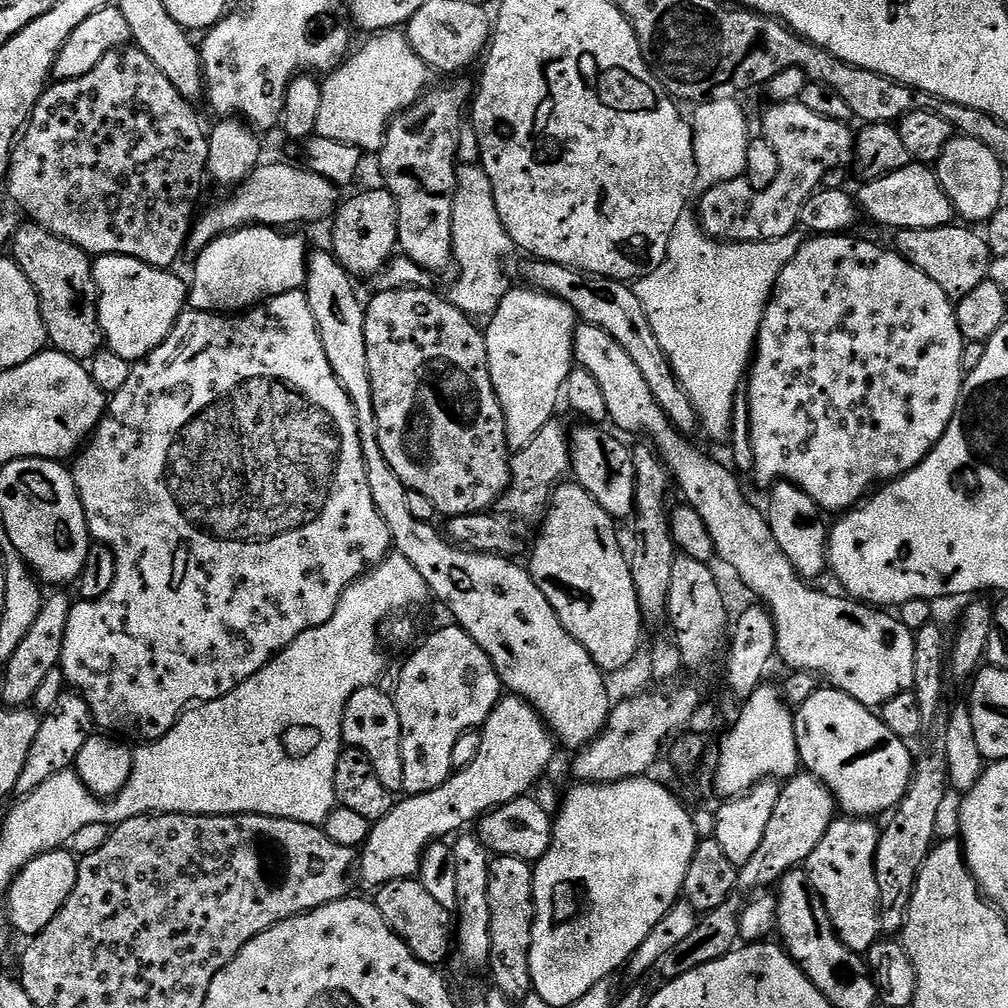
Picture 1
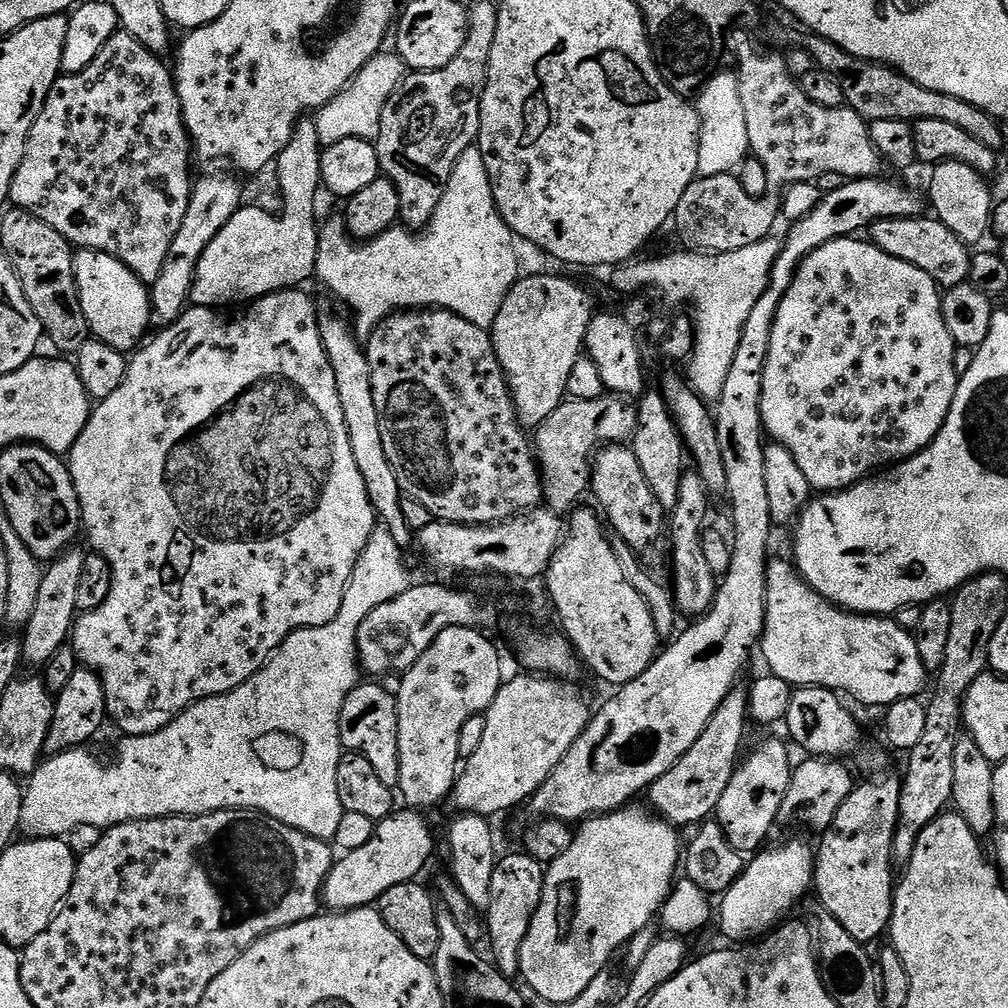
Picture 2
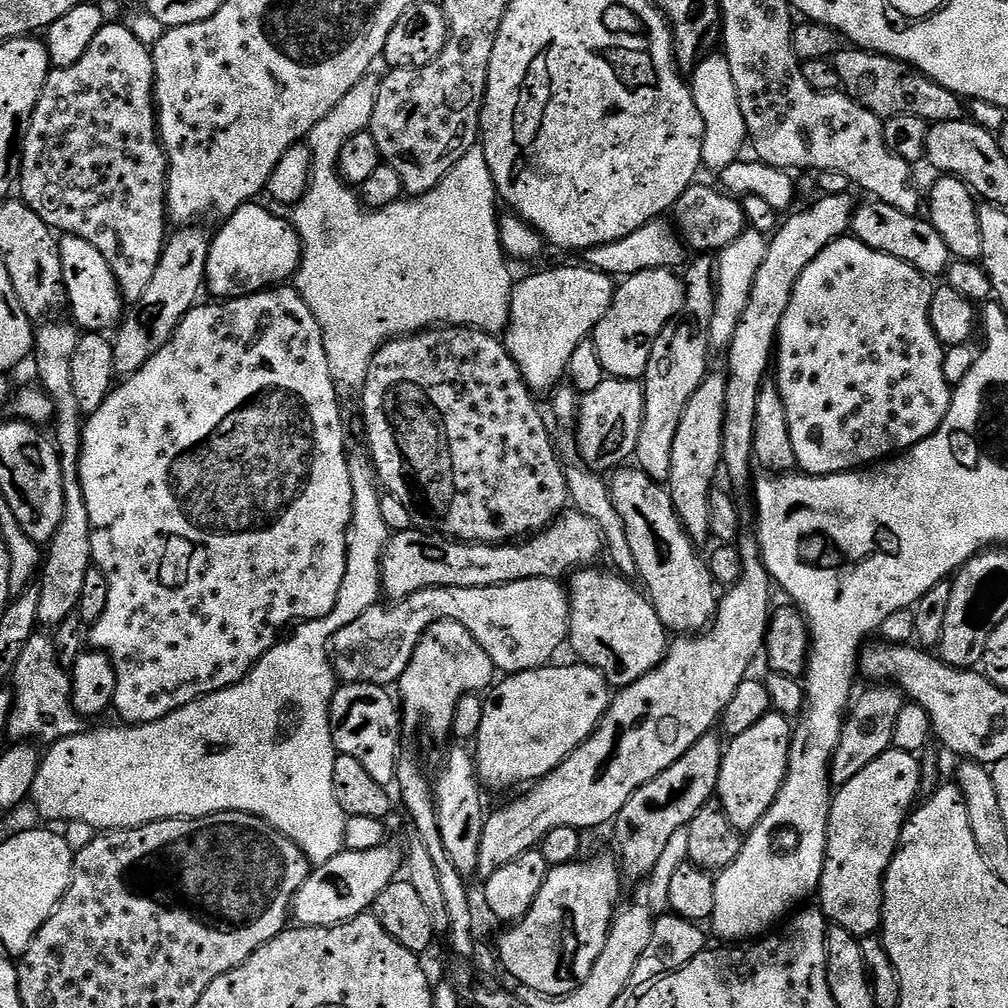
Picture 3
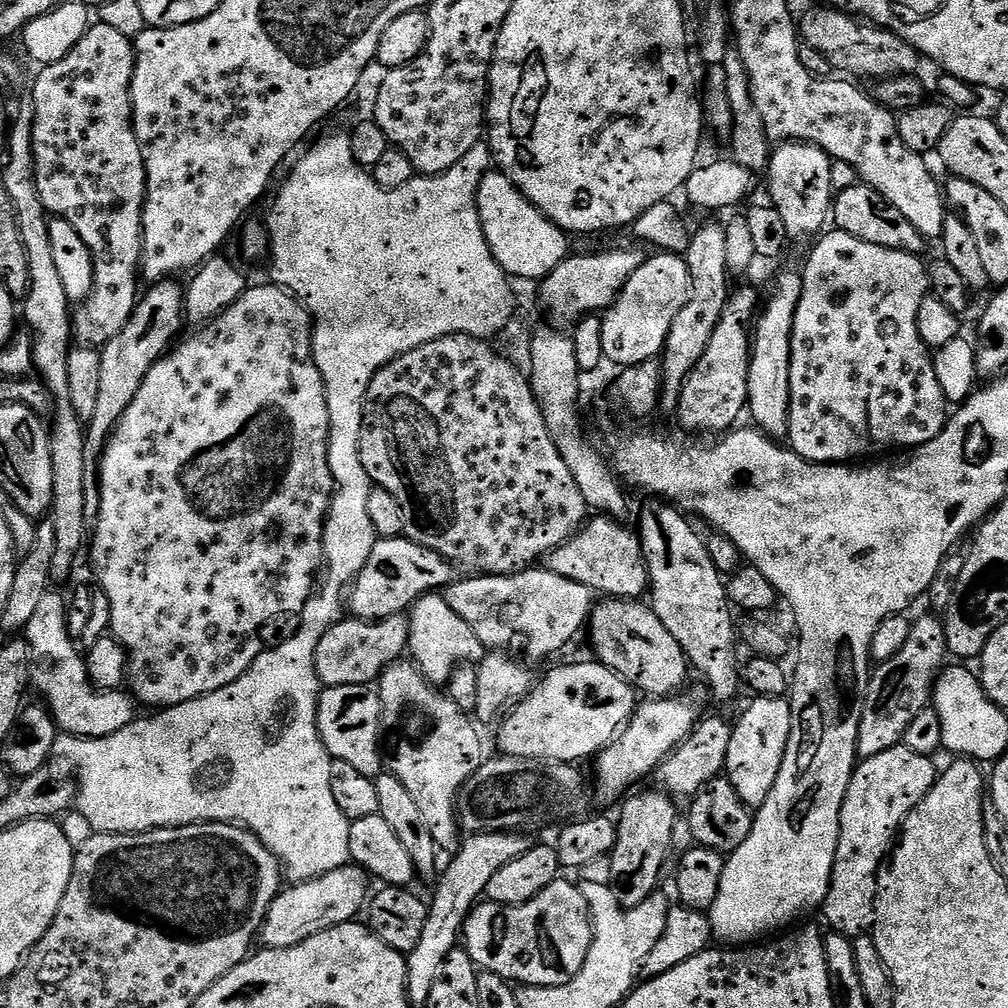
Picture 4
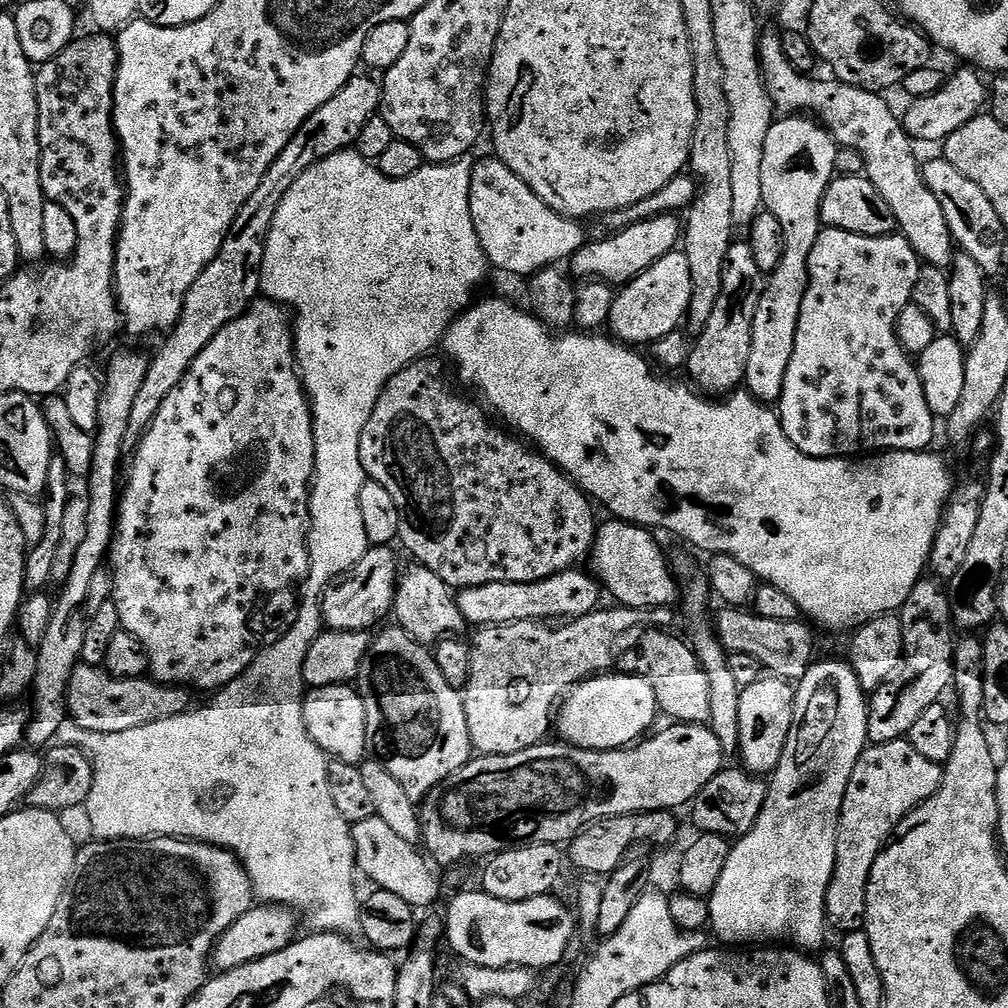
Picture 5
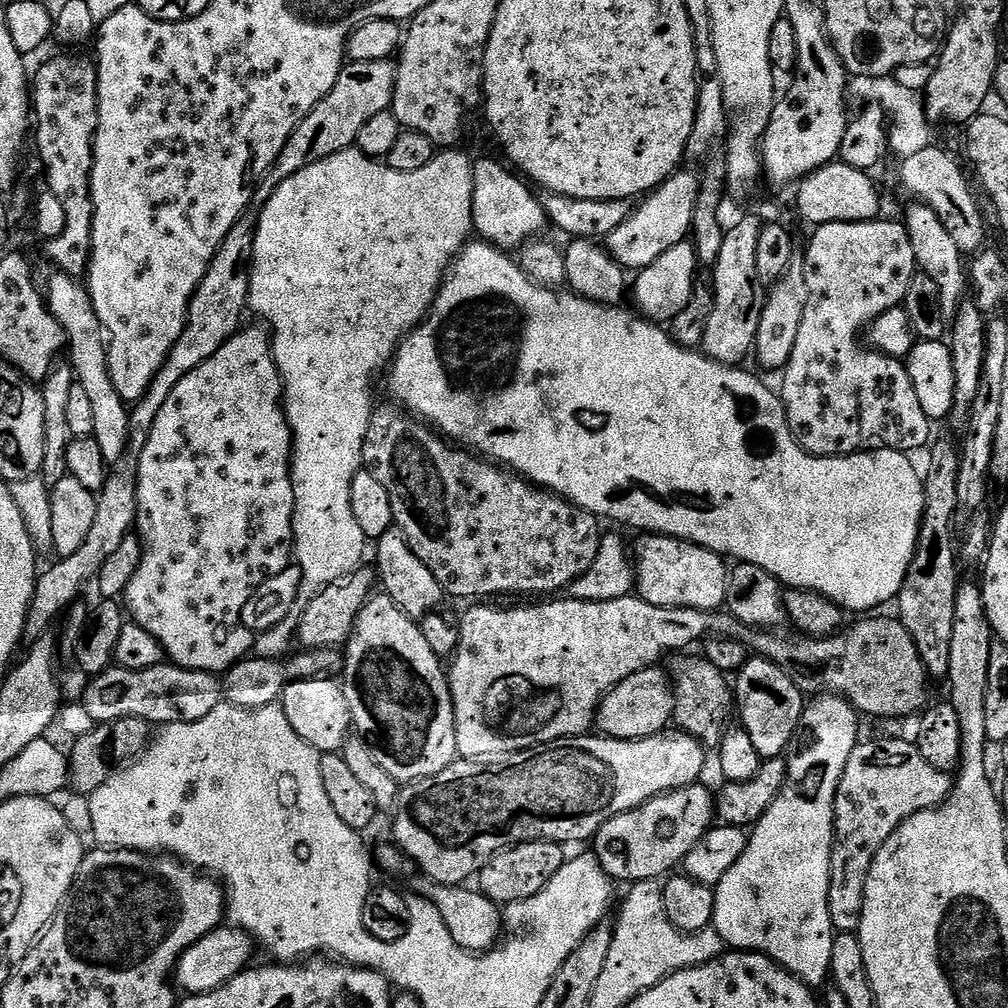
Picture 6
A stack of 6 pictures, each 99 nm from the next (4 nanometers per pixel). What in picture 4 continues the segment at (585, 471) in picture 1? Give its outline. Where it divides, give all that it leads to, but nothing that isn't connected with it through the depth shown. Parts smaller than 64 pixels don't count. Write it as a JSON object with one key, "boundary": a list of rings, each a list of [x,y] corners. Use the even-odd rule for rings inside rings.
{"boundary":[[[656,498],[649,499],[649,501],[649,504],[640,512],[638,535],[644,551],[644,561],[648,567],[650,597],[652,596],[650,606],[654,614],[662,618],[662,626],[670,630],[674,642],[682,646],[689,665],[695,671],[697,668],[704,675],[713,698],[720,704],[728,704],[739,694],[740,688],[742,689],[742,668],[738,660],[736,664],[738,628],[736,632],[735,626],[732,625],[733,609],[730,607],[725,577],[716,569],[714,562],[710,562],[710,550],[705,537],[703,535],[700,537],[692,529],[691,522],[693,521],[674,504],[661,502]]]}

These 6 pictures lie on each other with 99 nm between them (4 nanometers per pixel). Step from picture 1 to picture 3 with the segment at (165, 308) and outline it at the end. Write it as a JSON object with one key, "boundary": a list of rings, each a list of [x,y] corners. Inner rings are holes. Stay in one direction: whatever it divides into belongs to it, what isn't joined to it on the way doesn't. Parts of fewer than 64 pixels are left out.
{"boundary":[[[64,234],[59,237],[59,241],[64,295],[67,307],[72,307],[70,316],[77,329],[101,334],[115,329],[125,315],[126,301],[120,295],[120,282],[114,278],[106,258],[102,258],[102,254],[90,246],[90,242],[77,236]]]}

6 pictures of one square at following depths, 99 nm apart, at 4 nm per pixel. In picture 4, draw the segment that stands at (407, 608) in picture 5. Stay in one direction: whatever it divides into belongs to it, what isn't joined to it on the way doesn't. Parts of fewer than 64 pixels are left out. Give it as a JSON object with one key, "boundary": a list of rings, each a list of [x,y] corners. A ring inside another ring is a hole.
{"boundary":[[[429,594],[420,597],[407,613],[408,618],[408,651],[416,669],[425,676],[431,684],[447,685],[460,664],[479,662],[484,659],[486,649],[482,642],[478,642],[478,634],[470,630],[454,610],[445,602],[443,595]]]}

